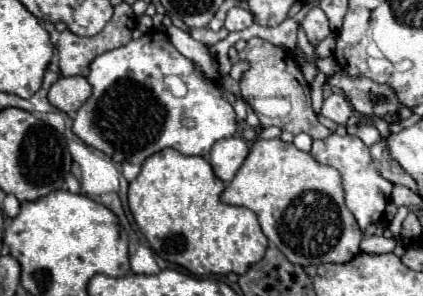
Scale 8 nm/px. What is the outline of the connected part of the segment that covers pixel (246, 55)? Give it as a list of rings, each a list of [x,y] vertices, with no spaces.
[[[252,38],[248,40],[246,48],[238,54],[240,60],[248,62],[250,68],[244,72],[244,76],[240,78],[240,88],[242,88],[242,94],[244,92],[264,92],[264,96],[284,96],[290,100],[292,104],[292,110],[290,114],[286,116],[282,128],[292,132],[292,134],[300,134],[300,132],[306,132],[310,134],[314,140],[318,138],[326,138],[330,136],[330,130],[324,128],[318,120],[316,120],[316,114],[310,106],[310,86],[306,84],[302,72],[300,72],[300,66],[296,64],[296,60],[284,50],[284,48],[278,48],[278,46],[272,46],[270,42],[262,40],[262,38]]]

